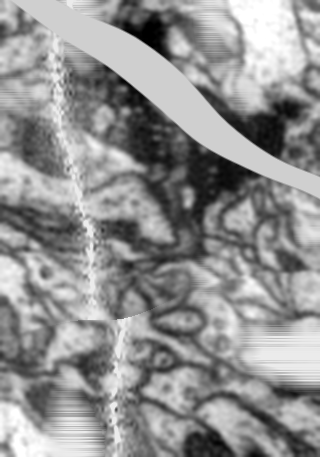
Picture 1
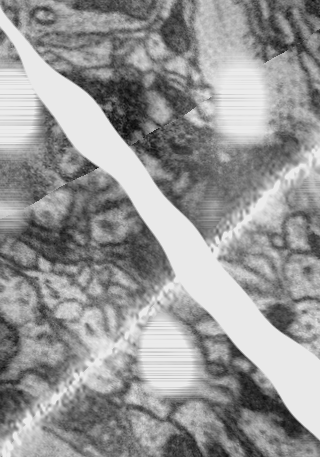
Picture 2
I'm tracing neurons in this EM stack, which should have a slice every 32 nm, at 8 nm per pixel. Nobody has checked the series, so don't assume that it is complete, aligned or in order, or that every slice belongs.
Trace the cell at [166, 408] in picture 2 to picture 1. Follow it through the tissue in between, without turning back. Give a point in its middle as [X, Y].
[311, 420]

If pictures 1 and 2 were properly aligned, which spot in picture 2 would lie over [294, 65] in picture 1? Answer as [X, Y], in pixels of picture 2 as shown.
[295, 86]

